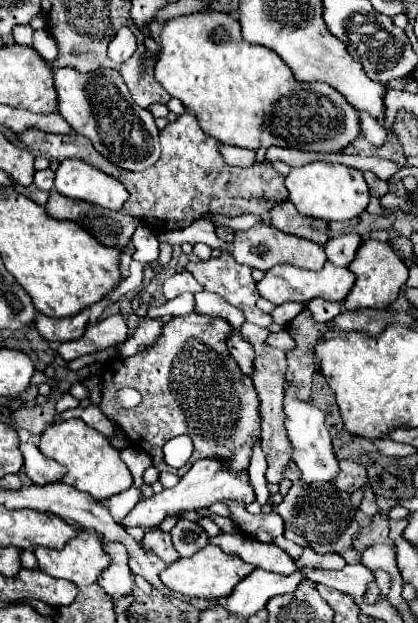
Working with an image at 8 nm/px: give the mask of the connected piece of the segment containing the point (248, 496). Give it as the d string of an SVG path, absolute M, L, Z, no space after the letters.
M199 460L197 464L191 466L191 470L179 480L179 484L175 488L169 488L169 490L163 490L161 494L155 494L151 498L145 498L141 500L123 520L121 524L125 528L133 528L133 526L141 526L145 530L151 530L151 528L157 528L165 518L169 516L181 516L183 512L189 512L189 510L199 510L199 508L209 508L211 504L217 504L217 502L227 502L227 500L237 500L237 502L253 502L255 500L255 492L253 492L253 486L249 482L249 476L247 472L245 474L235 474L227 468L227 464L221 464L219 460Z

